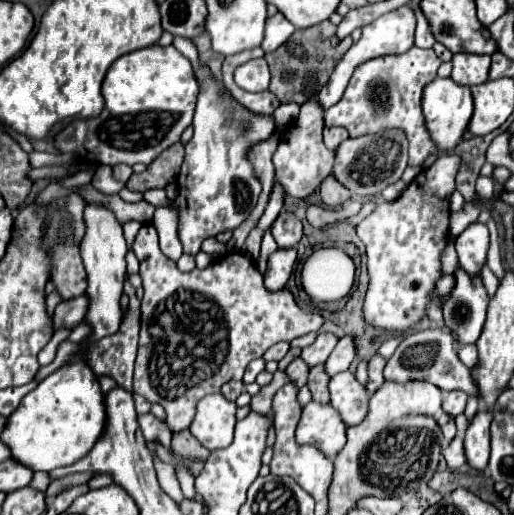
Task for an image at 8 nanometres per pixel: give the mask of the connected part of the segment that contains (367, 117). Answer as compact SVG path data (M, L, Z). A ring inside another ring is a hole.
M412 47L400 55L382 55L368 59L356 67L344 97L324 113L326 127L346 127L350 137L378 133L382 129L400 127L406 131L410 143L410 165L422 165L430 153L436 153L436 147L426 131L422 115L422 93L424 87L436 79L440 67L440 57L434 49Z

